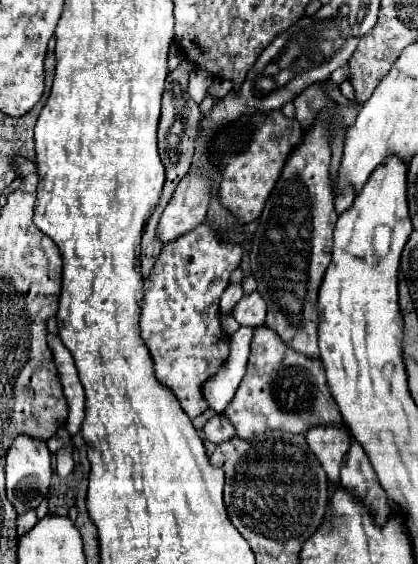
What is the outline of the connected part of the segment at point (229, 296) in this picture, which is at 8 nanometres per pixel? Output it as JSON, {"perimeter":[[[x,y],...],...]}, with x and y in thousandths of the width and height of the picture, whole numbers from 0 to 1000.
{"perimeter":[[[548,504],[543,514],[529,525],[529,557],[548,557],[557,543],[581,528],[581,511],[577,504]]]}

